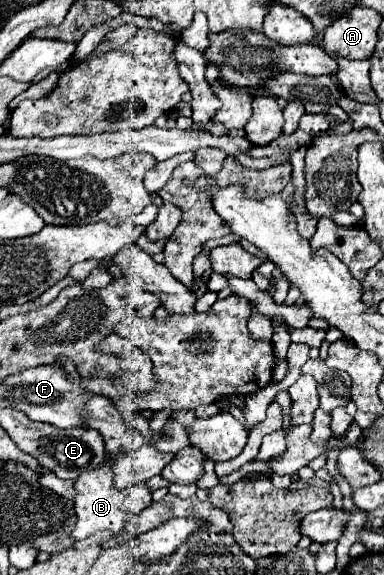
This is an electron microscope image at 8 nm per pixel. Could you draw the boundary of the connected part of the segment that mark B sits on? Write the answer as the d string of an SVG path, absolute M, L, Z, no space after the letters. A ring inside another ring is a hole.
M108 463L98 467L98 469L90 469L88 473L82 473L76 479L74 487L78 491L74 497L74 509L78 515L78 523L76 523L76 529L72 531L72 537L76 541L80 541L96 531L102 531L102 529L108 529L112 533L120 533L124 527L124 521L128 517L144 511L152 503L152 493L146 487L146 483L136 483L136 485L126 487L126 489L116 489L112 467Z

